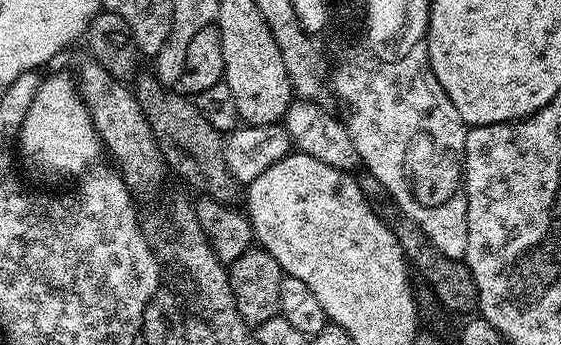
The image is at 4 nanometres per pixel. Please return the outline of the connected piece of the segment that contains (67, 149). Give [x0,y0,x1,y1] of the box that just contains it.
[17,73,104,175]

